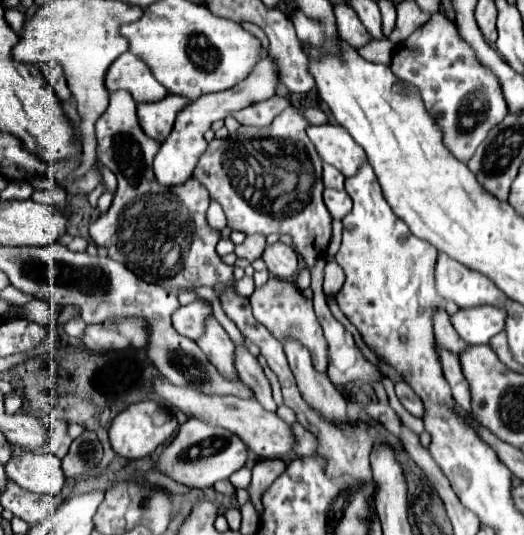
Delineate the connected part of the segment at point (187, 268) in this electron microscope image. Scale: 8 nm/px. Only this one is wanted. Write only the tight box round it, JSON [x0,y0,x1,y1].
[90,91,234,289]

